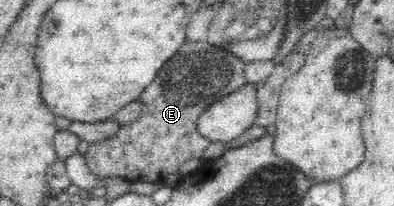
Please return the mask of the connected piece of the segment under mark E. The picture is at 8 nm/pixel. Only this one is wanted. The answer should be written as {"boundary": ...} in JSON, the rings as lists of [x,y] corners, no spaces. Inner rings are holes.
{"boundary":[[[207,41],[184,42],[182,49],[160,69],[154,83],[144,89],[140,97],[144,101],[141,116],[120,126],[112,137],[89,144],[84,155],[88,170],[100,180],[122,177],[129,183],[162,183],[167,175],[179,171],[183,162],[203,158],[211,141],[199,134],[197,119],[212,103],[245,84],[246,61],[246,58]]]}

